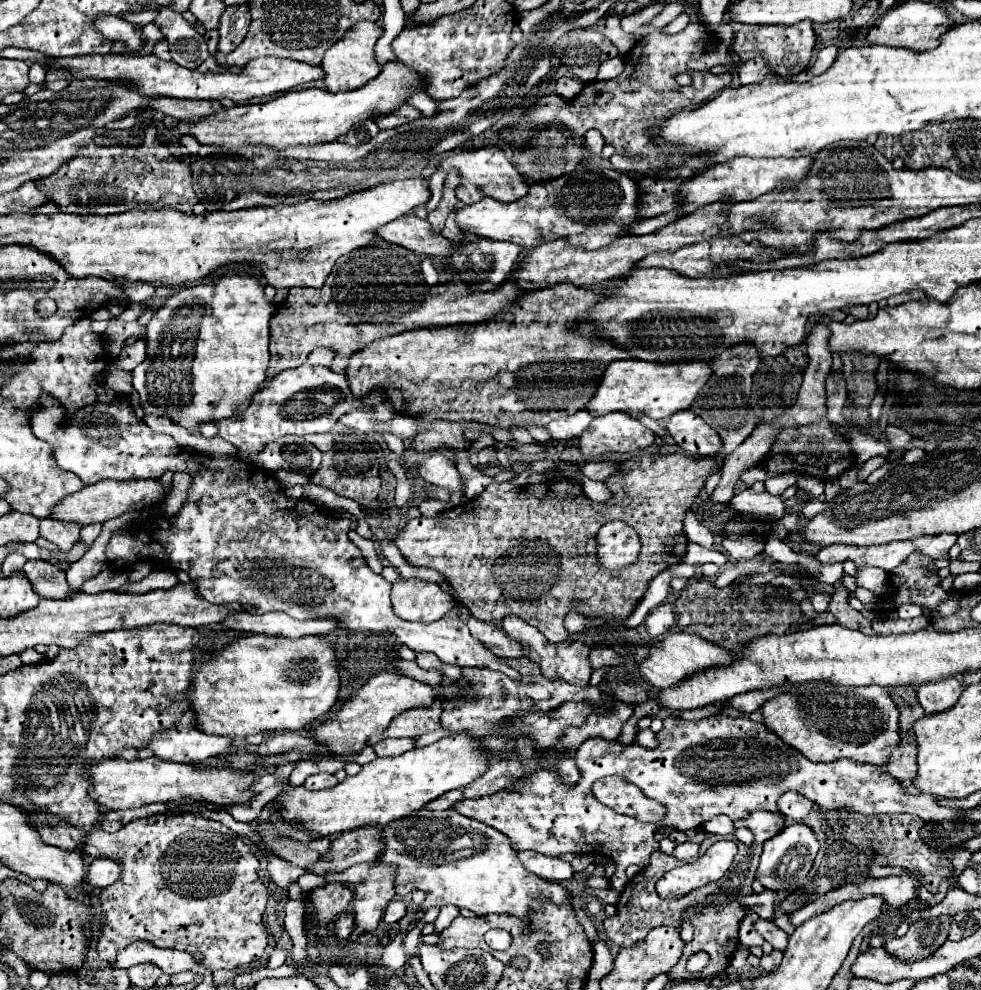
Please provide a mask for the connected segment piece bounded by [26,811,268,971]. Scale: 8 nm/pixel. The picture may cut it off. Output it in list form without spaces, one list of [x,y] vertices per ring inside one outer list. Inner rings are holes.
[[[176,811],[136,819],[116,833],[106,833],[98,827],[92,833],[80,833],[80,829],[72,829],[68,821],[48,821],[48,817],[40,817],[40,813],[26,813],[26,817],[28,825],[32,825],[48,845],[60,845],[60,849],[84,849],[92,859],[108,857],[122,865],[118,881],[100,893],[102,923],[96,939],[100,959],[112,963],[116,953],[136,939],[150,941],[154,947],[178,949],[192,955],[202,953],[202,965],[208,971],[236,969],[264,957],[268,933],[262,925],[262,915],[268,903],[268,887],[258,877],[260,861],[254,851],[226,825],[194,813]]]

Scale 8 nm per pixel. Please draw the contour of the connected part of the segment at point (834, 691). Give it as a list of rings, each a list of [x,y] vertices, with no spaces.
[[[808,681],[792,687],[792,693],[780,693],[762,705],[764,725],[776,733],[784,743],[798,749],[804,757],[816,763],[830,763],[836,759],[852,759],[856,763],[886,765],[890,761],[892,749],[900,743],[900,711],[892,701],[888,689],[880,685],[868,687],[842,687],[826,681]]]

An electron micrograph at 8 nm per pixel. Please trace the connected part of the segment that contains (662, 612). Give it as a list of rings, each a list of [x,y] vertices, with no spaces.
[[[664,603],[664,606],[656,607],[646,618],[645,628],[650,637],[658,637],[666,631],[670,631],[676,623],[675,612],[670,603]]]

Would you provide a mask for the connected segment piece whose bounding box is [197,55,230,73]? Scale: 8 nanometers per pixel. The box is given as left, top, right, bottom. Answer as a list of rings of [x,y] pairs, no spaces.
[[[210,55],[200,67],[198,67],[198,71],[201,73],[206,73],[206,72],[215,72],[215,73],[225,73],[226,71],[229,71],[230,67],[225,67],[223,65],[220,65],[216,62],[215,58]]]

